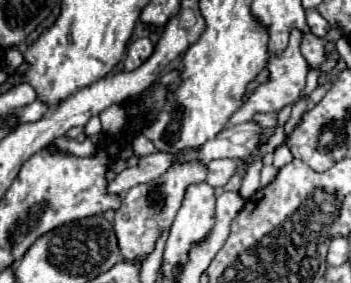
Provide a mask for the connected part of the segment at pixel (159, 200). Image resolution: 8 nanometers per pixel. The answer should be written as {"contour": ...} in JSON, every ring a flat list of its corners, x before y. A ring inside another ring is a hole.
{"contour":[[174,164,174,168,170,168,170,172,166,172,158,180,138,184,122,196,122,206,116,210,114,218,114,230,126,260,134,260,136,256,142,256,144,260,152,252,160,232,174,222,174,216,182,204,186,188,194,182,204,182,204,178,206,166,202,164]]}

